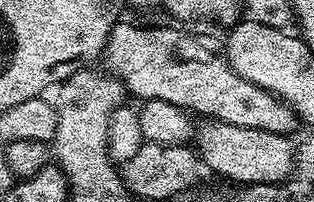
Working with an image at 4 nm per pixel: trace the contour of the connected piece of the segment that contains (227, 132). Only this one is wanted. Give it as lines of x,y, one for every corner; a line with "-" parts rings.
202,119
195,128
195,148
206,169
217,176
234,180
234,185
281,184
293,173
295,144
288,135
247,126
231,126
231,122

